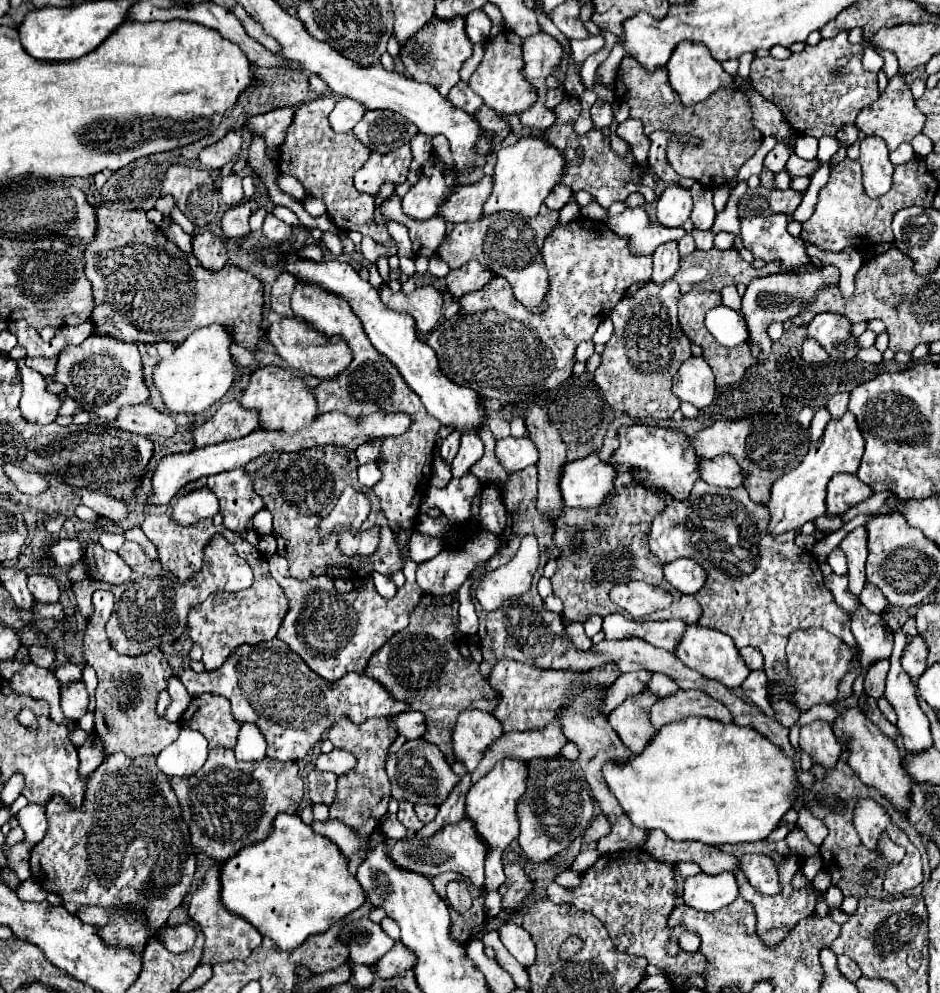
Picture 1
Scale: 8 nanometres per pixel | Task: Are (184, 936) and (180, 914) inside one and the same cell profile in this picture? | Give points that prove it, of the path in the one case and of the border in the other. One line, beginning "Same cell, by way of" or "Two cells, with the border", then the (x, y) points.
Two cells, with the border (163, 928), (163, 930), (166, 930), (167, 928), (174, 928), (175, 926), (180, 926), (183, 924), (192, 925)

